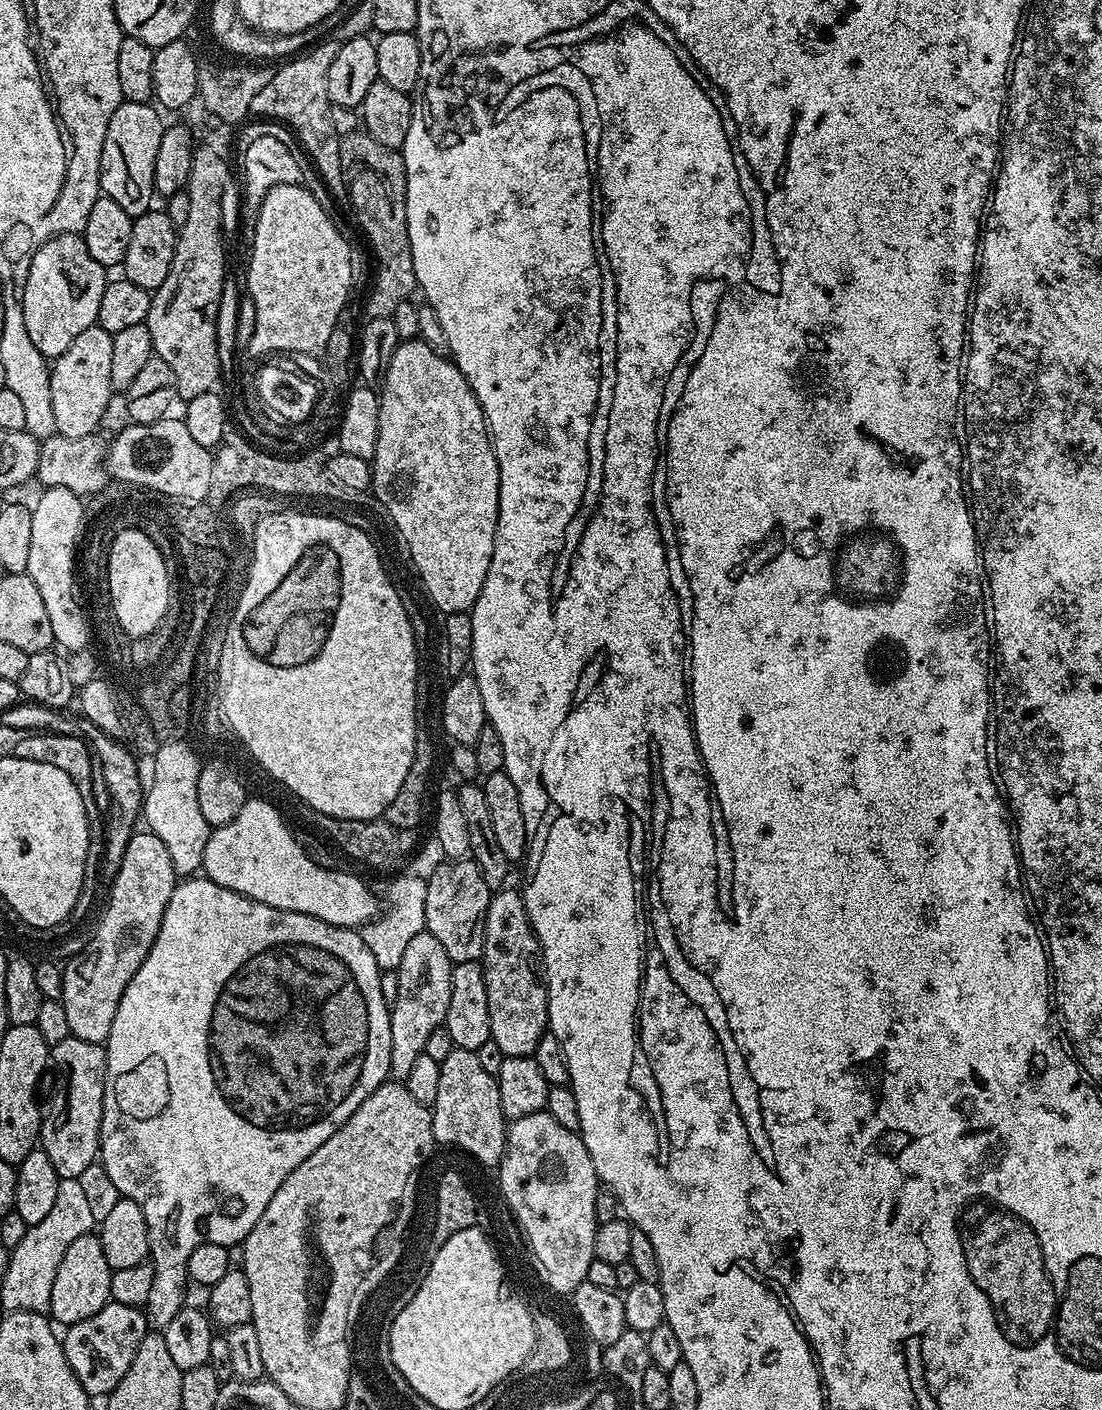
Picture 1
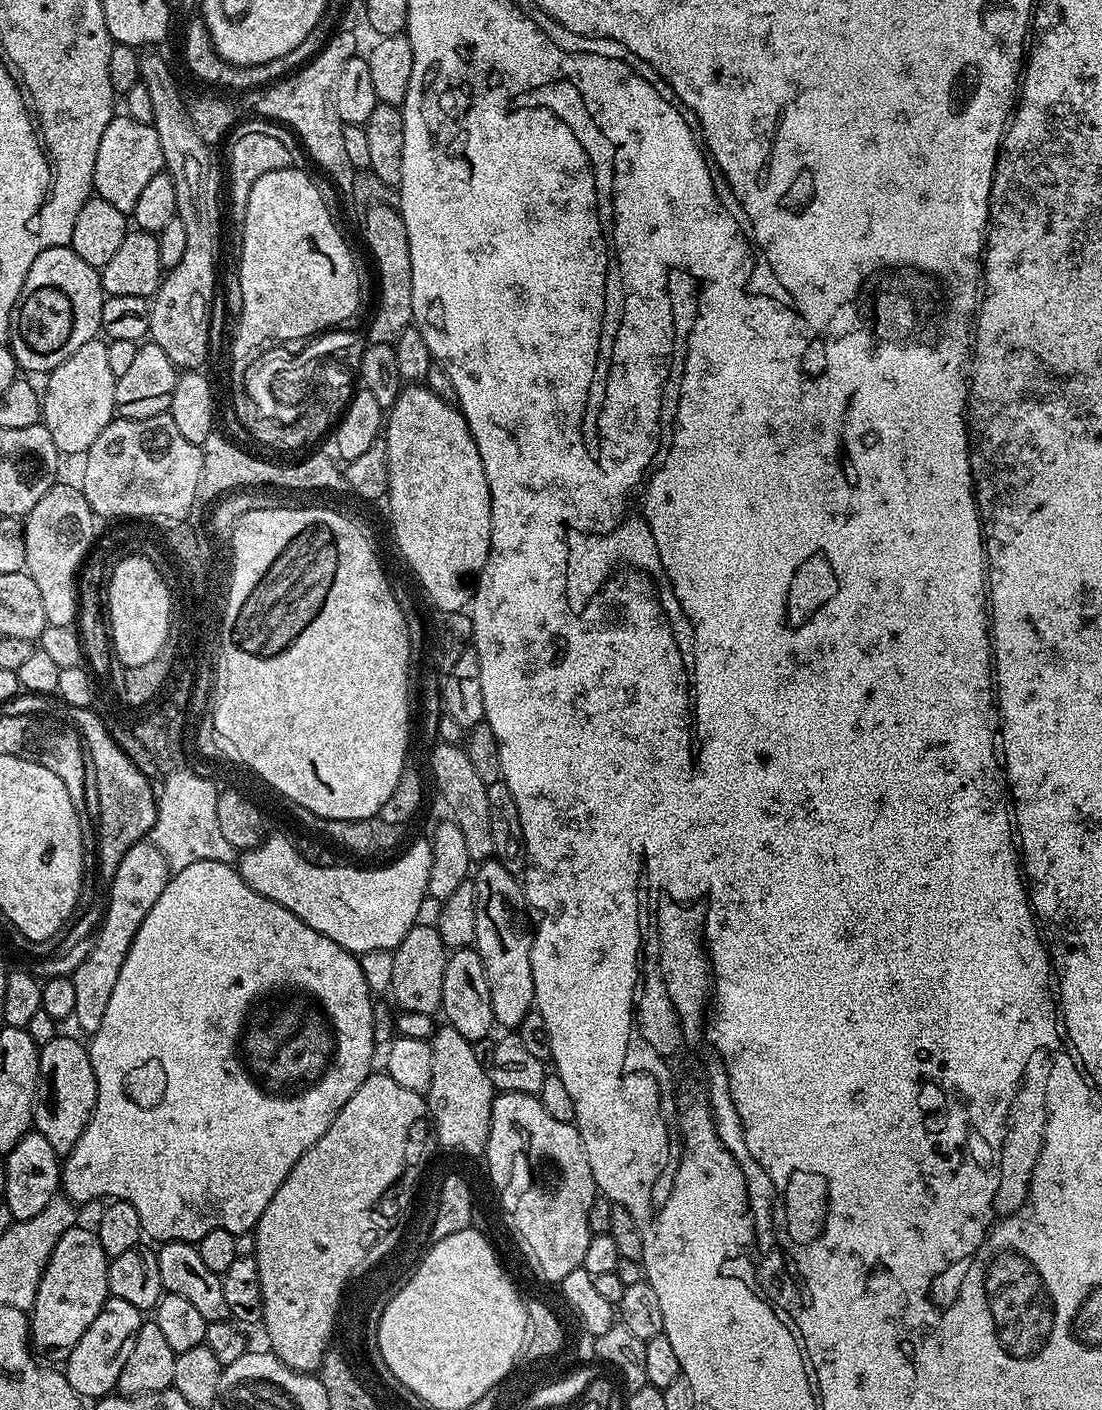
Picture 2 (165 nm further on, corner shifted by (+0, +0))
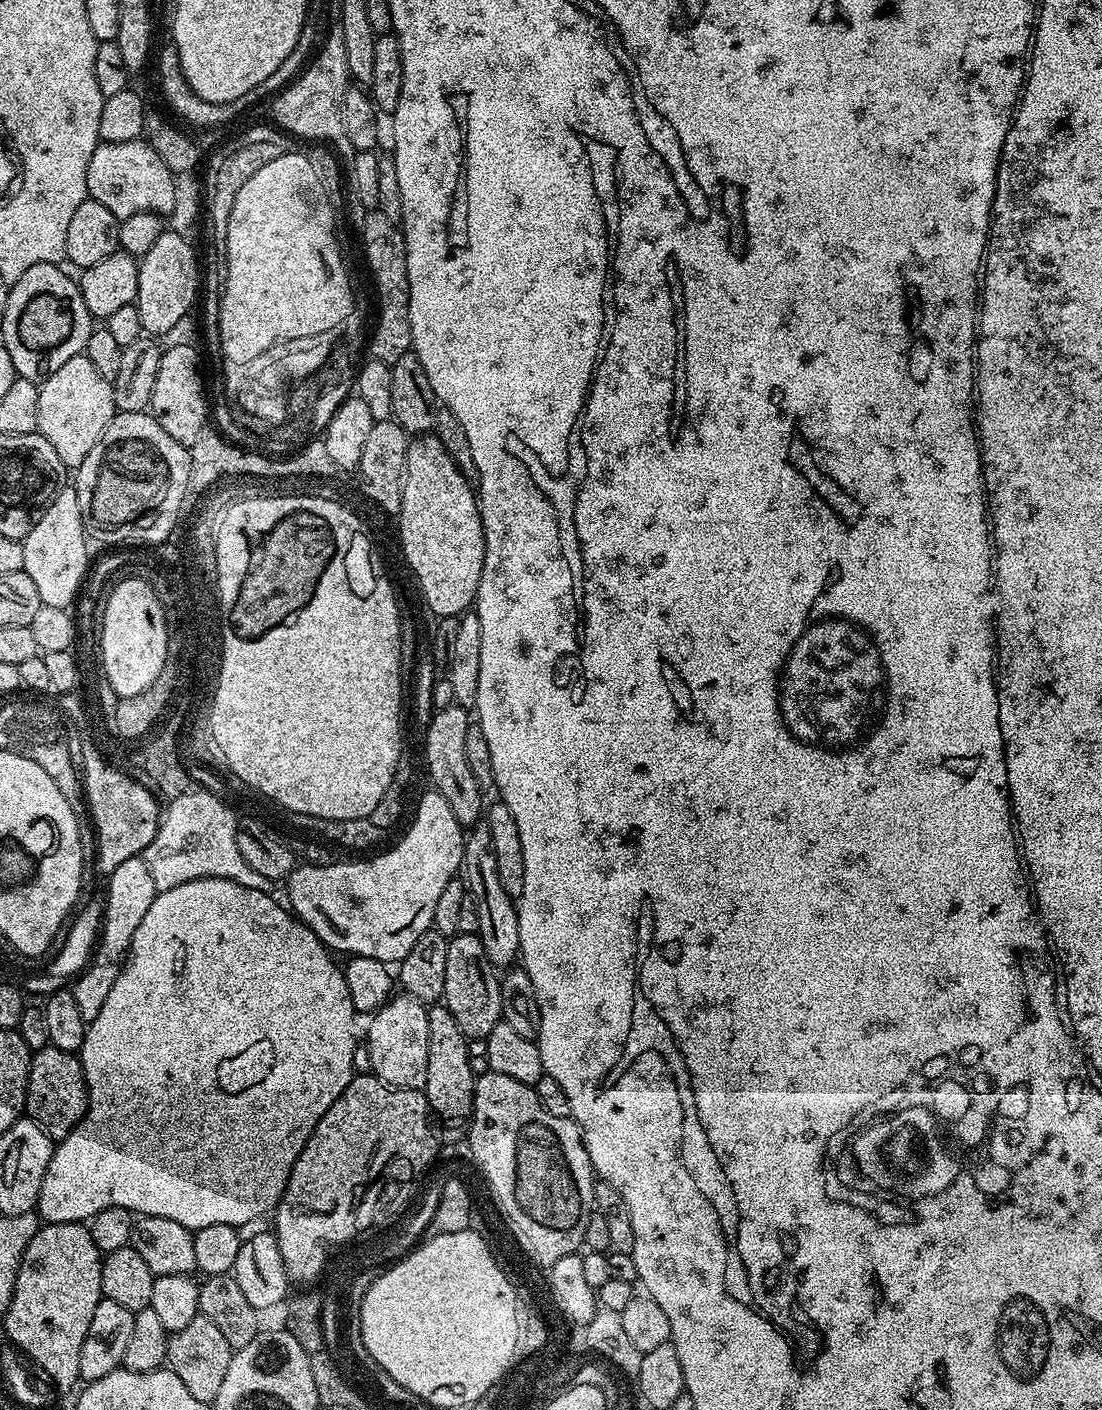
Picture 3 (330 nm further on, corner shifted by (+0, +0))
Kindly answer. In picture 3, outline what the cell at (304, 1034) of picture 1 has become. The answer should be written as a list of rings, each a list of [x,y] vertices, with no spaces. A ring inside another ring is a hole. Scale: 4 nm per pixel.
[[[226,878],[191,880],[190,882],[182,882],[182,886],[174,886],[174,890],[156,893],[154,902],[150,902],[150,910],[146,910],[146,915],[142,917],[142,923],[138,926],[138,930],[134,930],[134,942],[130,942],[130,950],[128,955],[124,957],[124,964],[118,974],[118,982],[114,982],[114,990],[110,990],[110,995],[107,996],[102,1010],[98,1010],[98,1018],[87,1021],[88,1029],[78,1055],[86,1078],[86,1086],[88,1087],[88,1109],[78,1122],[78,1126],[74,1130],[70,1130],[68,1137],[59,1141],[53,1147],[50,1166],[46,1166],[46,1178],[42,1178],[42,1190],[38,1194],[38,1202],[35,1207],[39,1219],[44,1224],[87,1222],[91,1220],[94,1214],[98,1214],[98,1210],[118,1206],[126,1209],[127,1212],[139,1214],[140,1216],[171,1218],[173,1222],[179,1222],[182,1226],[195,1230],[202,1226],[222,1226],[223,1224],[235,1226],[242,1222],[250,1222],[250,1218],[268,1216],[275,1209],[276,1203],[279,1202],[286,1190],[286,1182],[290,1178],[290,1170],[294,1166],[298,1154],[302,1154],[310,1134],[314,1134],[314,1126],[318,1126],[322,1114],[326,1114],[326,1110],[330,1110],[330,1106],[334,1106],[334,1102],[338,1102],[342,1090],[346,1090],[346,1086],[350,1086],[354,1075],[352,1070],[354,1066],[354,1046],[358,1042],[358,1036],[356,1036],[358,1013],[354,1002],[350,998],[350,990],[346,986],[344,969],[339,963],[336,965],[332,961],[334,959],[333,953],[308,929],[303,920],[293,915],[283,903],[280,905],[274,897],[275,895],[262,890],[254,890],[250,886],[242,886],[238,882]]]

